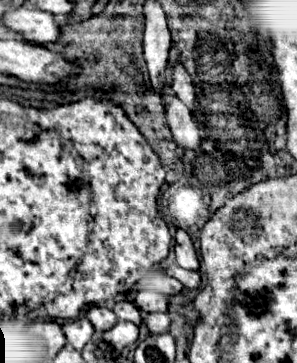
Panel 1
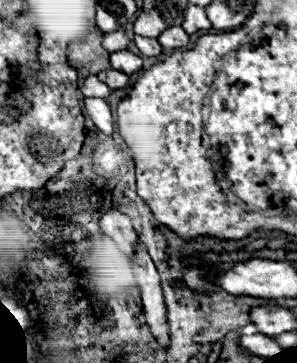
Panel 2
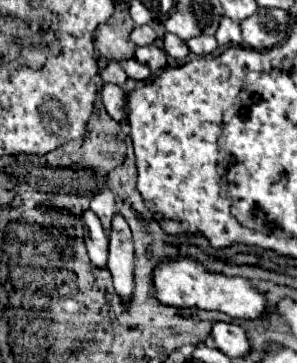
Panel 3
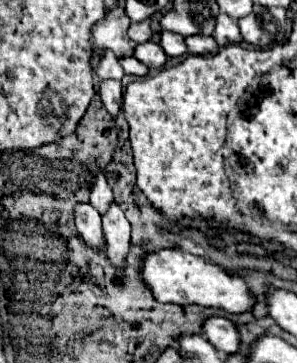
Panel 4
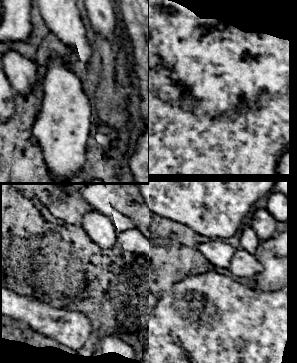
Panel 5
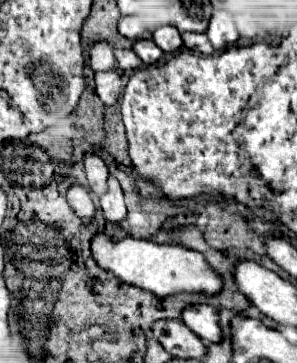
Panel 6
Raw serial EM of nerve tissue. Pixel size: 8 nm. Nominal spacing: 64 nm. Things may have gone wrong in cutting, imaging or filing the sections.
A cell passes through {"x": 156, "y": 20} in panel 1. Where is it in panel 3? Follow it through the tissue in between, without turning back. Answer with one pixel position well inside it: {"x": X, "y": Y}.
{"x": 121, "y": 245}

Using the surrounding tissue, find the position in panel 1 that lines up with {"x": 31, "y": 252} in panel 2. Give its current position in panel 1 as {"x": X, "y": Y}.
{"x": 275, "y": 128}

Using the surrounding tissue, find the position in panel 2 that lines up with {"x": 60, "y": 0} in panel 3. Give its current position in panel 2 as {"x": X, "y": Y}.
{"x": 22, "y": 24}

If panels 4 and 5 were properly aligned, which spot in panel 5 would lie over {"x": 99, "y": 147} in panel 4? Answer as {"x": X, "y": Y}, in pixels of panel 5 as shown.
{"x": 160, "y": 248}

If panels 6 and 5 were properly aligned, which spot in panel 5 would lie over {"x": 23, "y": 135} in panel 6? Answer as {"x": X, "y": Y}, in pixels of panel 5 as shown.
{"x": 152, "y": 324}

